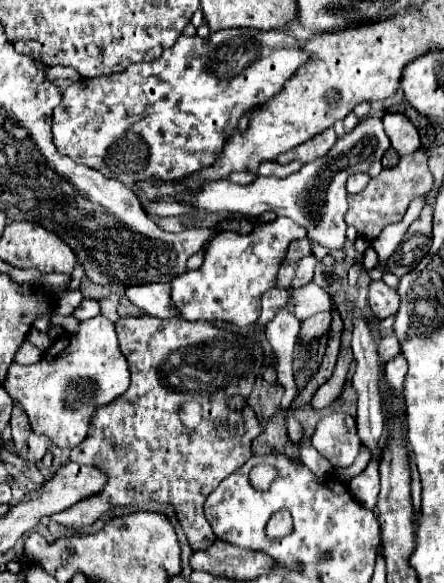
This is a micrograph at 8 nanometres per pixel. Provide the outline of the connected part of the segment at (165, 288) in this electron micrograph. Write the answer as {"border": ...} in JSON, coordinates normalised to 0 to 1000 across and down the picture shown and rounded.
{"border":[[[320,487],[293,491],[284,497],[284,511],[315,528],[324,539],[347,545],[405,545],[383,511],[383,487]]]}

